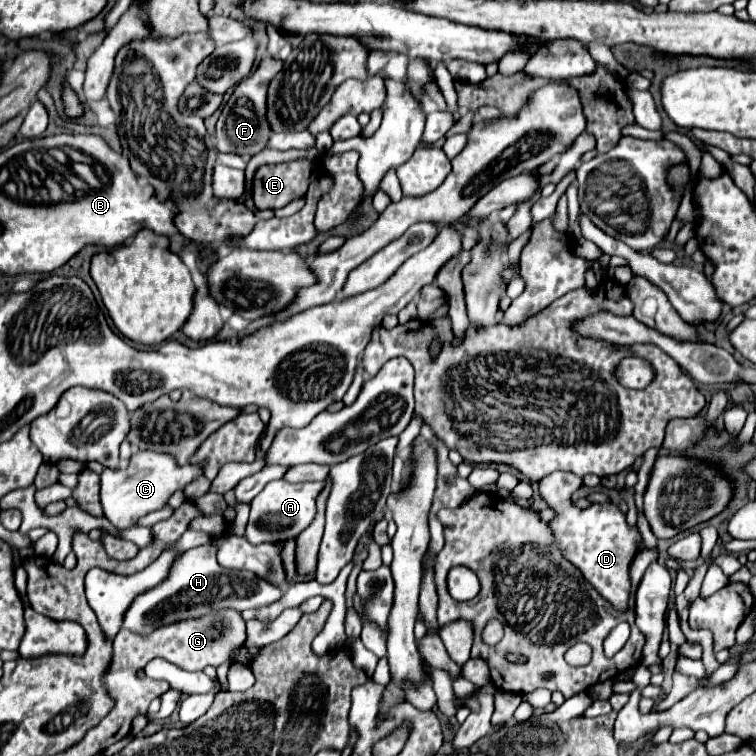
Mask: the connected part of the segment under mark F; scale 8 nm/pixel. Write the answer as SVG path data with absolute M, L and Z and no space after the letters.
M266 57L260 61L260 65L254 69L254 73L248 79L242 79L242 83L238 83L234 87L234 93L230 95L230 99L218 119L218 125L216 125L218 151L254 155L264 149L264 143L270 133L270 127L266 121L266 89L270 85L270 79L274 79L274 75L282 69L282 65L284 63L280 59Z

